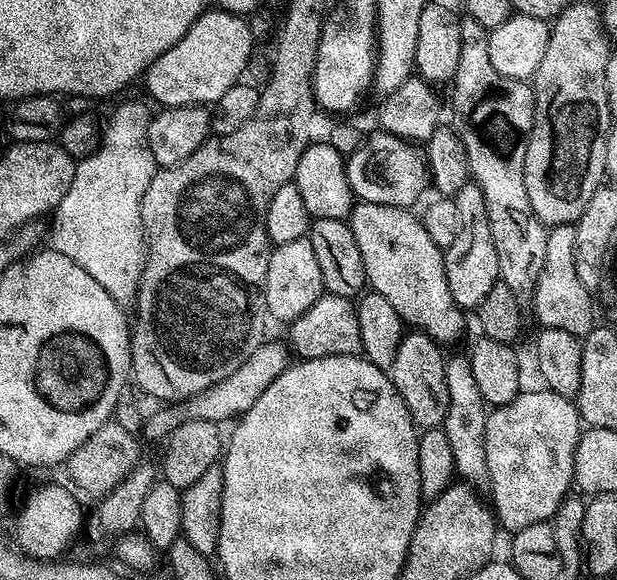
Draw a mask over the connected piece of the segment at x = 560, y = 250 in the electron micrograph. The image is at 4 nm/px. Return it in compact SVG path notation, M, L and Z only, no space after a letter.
M573 225L556 226L547 233L548 249L544 255L544 268L540 272L540 280L534 289L532 307L538 317L538 326L542 328L561 328L564 332L572 332L572 336L583 339L589 330L596 325L594 319L594 302L592 291L580 284L580 276L576 276L576 232Z

